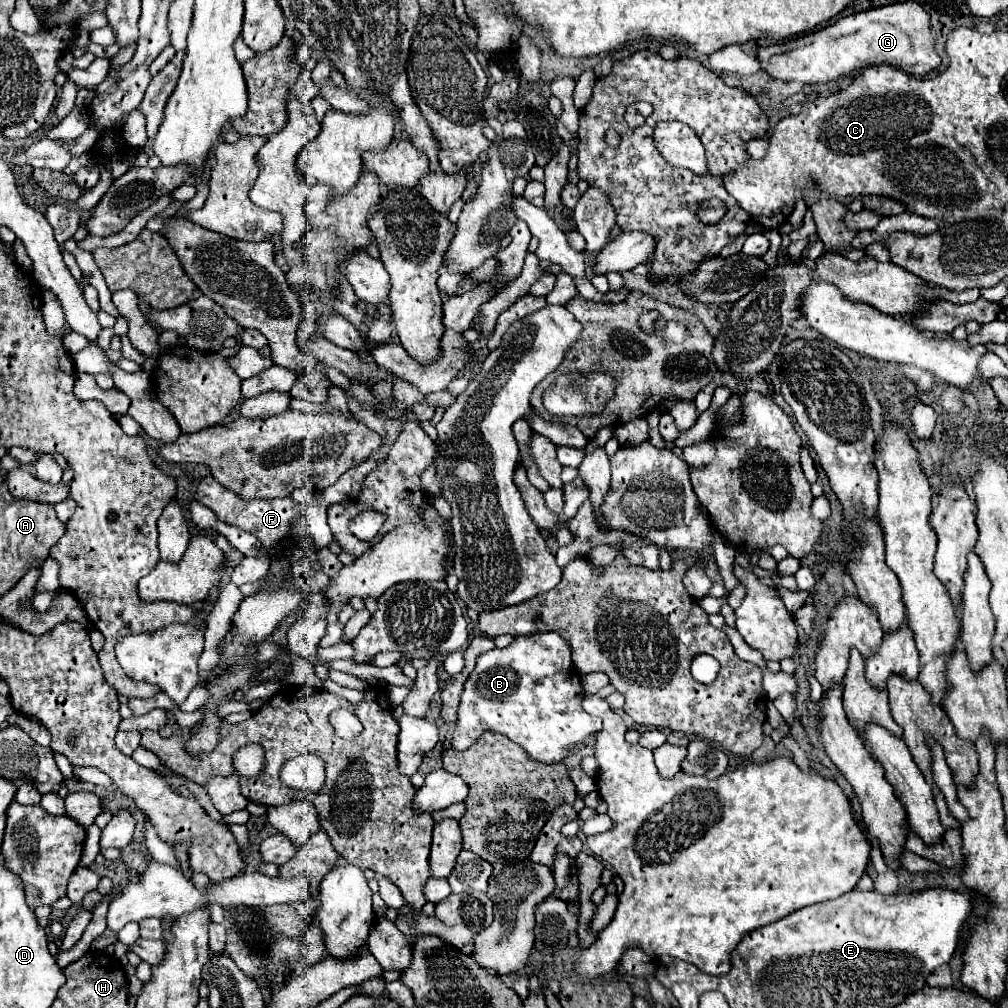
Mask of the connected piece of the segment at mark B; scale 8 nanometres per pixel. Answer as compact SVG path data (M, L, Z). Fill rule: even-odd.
M552 632L544 634L530 634L524 638L516 638L506 648L494 648L490 652L484 652L476 660L474 672L468 676L464 684L464 692L460 696L460 722L456 722L454 734L452 734L452 746L456 750L464 750L466 746L474 744L482 732L498 732L508 736L512 742L516 742L520 748L528 752L528 756L542 764L558 764L564 762L568 752L576 748L584 738L598 732L602 728L602 720L598 716L590 716L582 708L584 690L580 684L580 674L572 666L570 660L570 644Z

